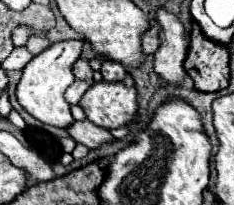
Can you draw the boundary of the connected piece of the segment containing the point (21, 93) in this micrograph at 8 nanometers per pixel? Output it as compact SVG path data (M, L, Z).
M80 39L56 41L48 49L44 49L36 57L32 57L28 61L28 65L22 69L22 77L16 87L16 99L24 107L24 111L28 111L34 119L54 125L54 127L62 127L62 129L74 121L70 115L70 105L64 99L64 91L74 81L72 65L80 57L82 45L84 43Z

